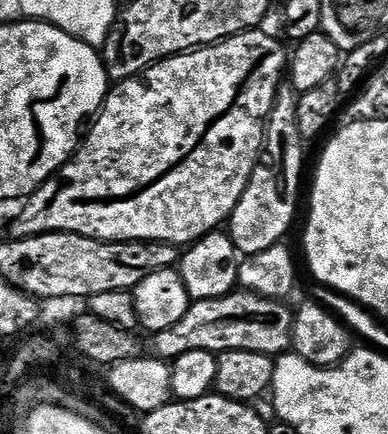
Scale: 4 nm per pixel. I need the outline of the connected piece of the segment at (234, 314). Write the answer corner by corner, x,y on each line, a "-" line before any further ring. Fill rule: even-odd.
239,288
223,298
192,301
189,312
185,312
185,316
181,316
181,320
177,320
173,328
165,328
150,335
150,353
162,360
174,360
185,356
185,352
202,350
208,350
216,356
227,350
278,356
292,349
291,333
294,323
292,307
287,307
282,301
263,298

